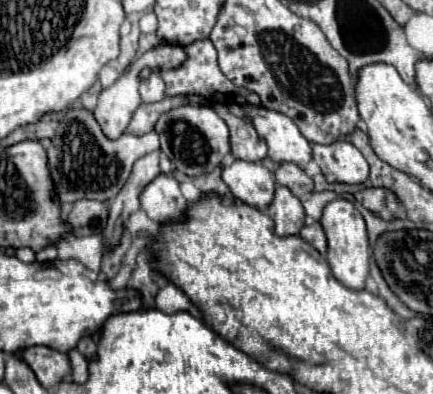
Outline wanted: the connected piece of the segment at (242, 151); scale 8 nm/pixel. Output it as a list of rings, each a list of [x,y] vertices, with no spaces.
[[[213,103],[217,115],[227,123],[231,133],[231,153],[235,159],[261,161],[267,155],[267,145],[257,137],[251,123],[233,115],[223,103]]]

